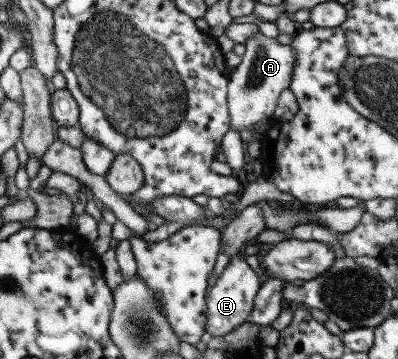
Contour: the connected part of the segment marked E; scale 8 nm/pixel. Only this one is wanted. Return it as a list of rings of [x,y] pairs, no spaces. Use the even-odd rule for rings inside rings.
[[[242,253],[231,256],[228,264],[211,285],[209,294],[204,296],[206,299],[204,325],[206,337],[225,335],[245,322],[252,310],[254,297],[261,283],[262,278],[257,277],[257,274],[251,270]]]

